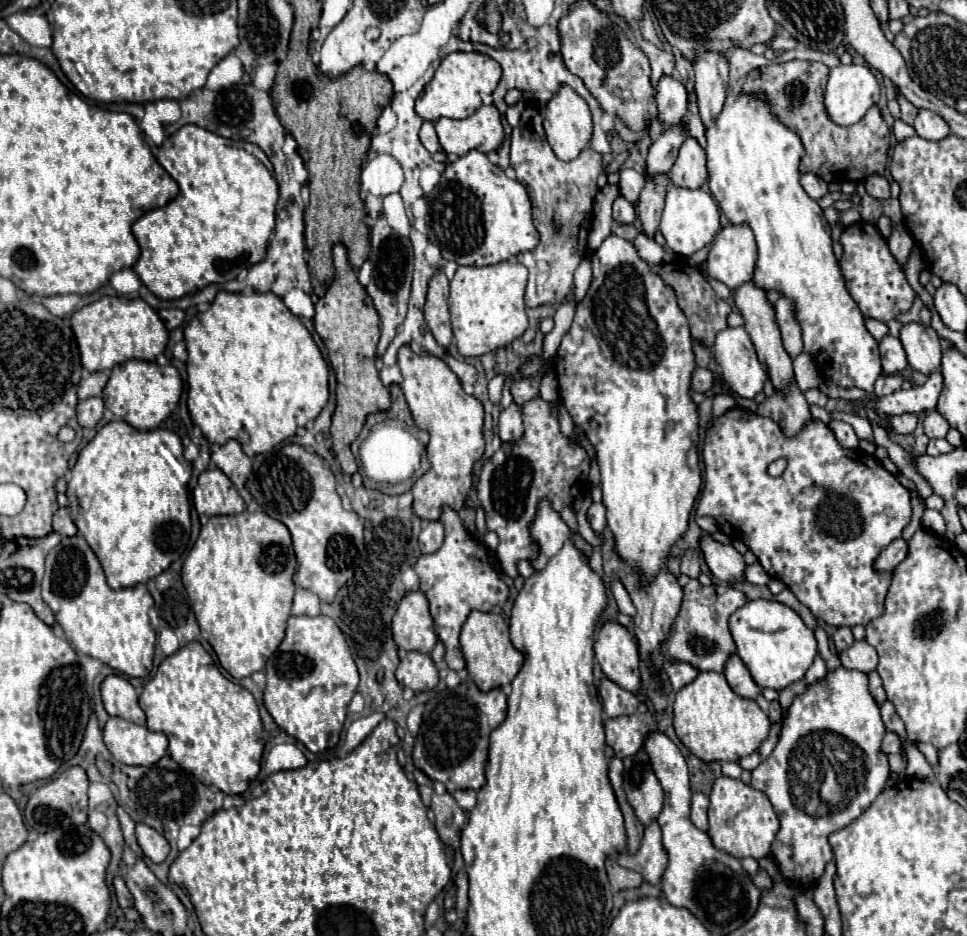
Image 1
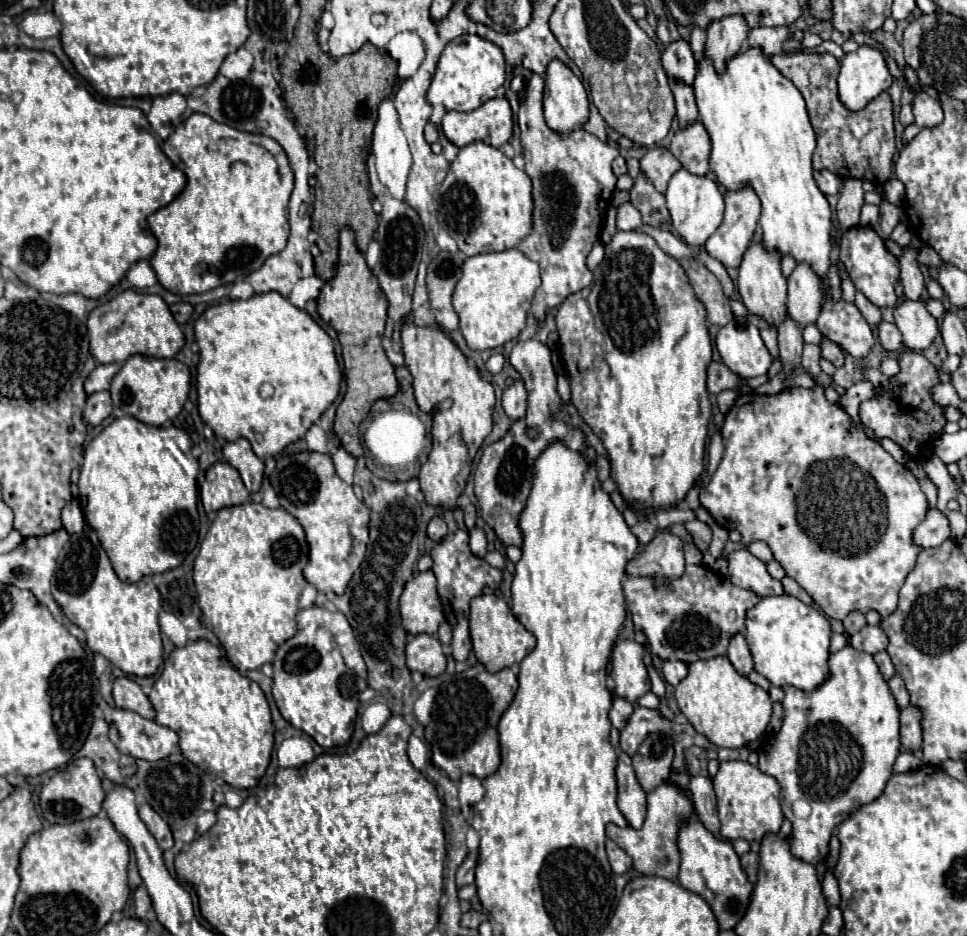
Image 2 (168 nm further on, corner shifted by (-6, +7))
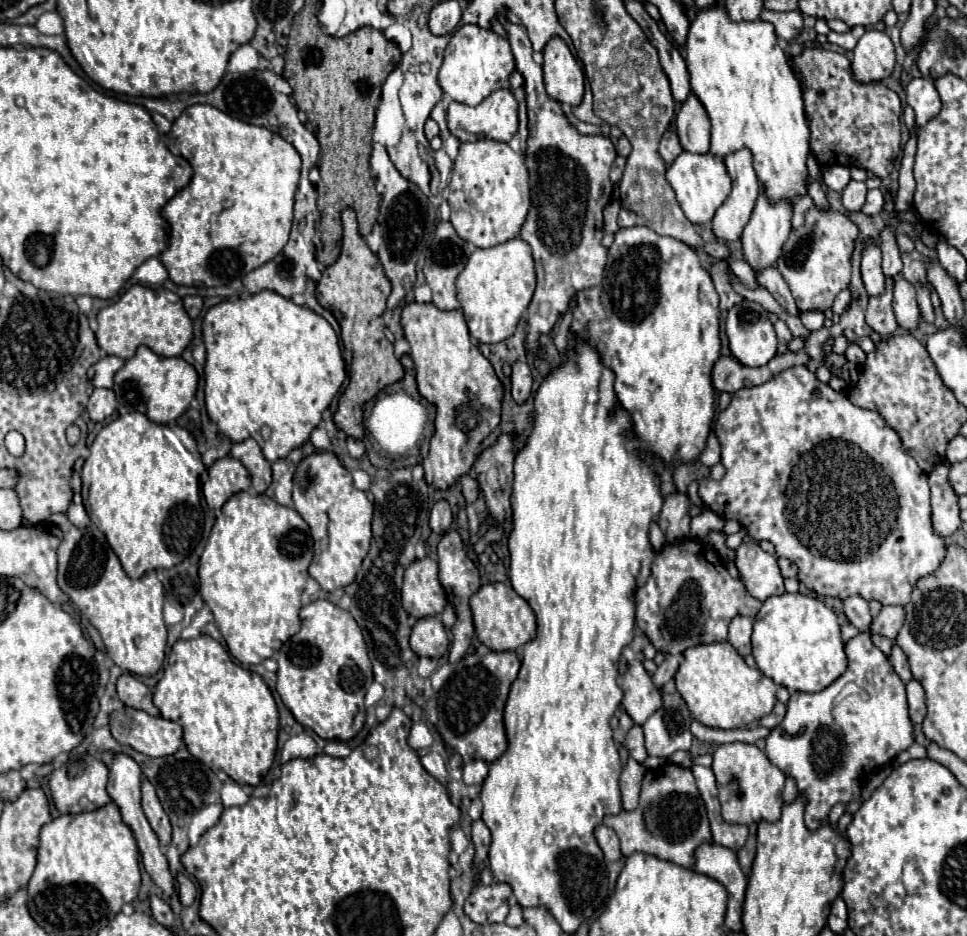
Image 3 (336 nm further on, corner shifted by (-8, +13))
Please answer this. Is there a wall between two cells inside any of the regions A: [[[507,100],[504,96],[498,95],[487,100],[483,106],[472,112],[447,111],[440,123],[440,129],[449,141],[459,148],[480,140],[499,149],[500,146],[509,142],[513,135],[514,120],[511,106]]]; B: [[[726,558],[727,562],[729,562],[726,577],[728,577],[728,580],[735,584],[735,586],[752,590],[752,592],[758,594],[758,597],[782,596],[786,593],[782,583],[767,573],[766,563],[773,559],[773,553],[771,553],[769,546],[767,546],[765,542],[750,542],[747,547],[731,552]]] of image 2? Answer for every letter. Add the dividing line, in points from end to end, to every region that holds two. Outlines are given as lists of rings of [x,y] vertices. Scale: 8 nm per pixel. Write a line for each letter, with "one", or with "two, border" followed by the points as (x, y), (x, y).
A: one
B: two, border (745, 549), (748, 549), (755, 556), (766, 562)

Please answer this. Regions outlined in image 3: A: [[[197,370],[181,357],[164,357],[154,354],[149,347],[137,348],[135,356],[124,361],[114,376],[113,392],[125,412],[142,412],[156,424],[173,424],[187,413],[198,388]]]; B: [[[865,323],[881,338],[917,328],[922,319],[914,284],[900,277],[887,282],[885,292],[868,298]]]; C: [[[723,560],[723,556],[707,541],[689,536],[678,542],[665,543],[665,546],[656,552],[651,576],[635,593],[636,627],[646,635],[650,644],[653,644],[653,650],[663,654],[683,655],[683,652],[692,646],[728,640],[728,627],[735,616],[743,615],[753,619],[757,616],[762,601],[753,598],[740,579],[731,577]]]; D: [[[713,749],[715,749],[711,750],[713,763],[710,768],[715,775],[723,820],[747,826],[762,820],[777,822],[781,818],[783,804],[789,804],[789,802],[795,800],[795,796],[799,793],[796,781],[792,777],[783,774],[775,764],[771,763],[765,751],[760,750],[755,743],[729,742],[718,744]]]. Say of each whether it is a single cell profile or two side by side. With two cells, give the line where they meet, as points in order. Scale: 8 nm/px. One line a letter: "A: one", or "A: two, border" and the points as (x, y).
A: one
B: two, border (892, 281), (891, 308), (900, 329)
C: one
D: two, border (786, 776), (780, 794), (784, 803)

